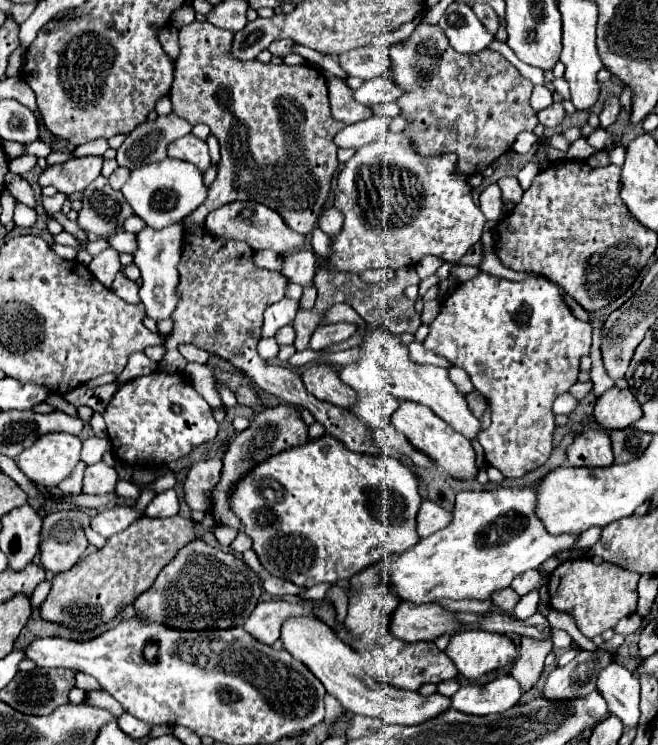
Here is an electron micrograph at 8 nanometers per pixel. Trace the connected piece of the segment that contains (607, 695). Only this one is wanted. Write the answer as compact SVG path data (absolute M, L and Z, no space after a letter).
M612 662L598 676L598 692L604 696L608 710L622 720L624 726L634 728L640 718L640 682L630 670Z

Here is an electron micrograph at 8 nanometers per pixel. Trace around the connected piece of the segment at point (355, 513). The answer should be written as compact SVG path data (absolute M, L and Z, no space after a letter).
M322 436L304 446L290 448L256 466L232 490L232 510L242 520L244 532L254 540L262 566L296 586L350 580L378 560L410 550L418 540L416 512L422 504L416 474L396 458L356 454L340 440Z

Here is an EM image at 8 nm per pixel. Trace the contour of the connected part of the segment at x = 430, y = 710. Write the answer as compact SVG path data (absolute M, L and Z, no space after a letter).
M290 618L282 626L280 640L296 660L306 664L316 674L316 678L324 684L326 692L332 694L352 714L380 718L386 724L414 726L430 718L436 718L440 712L450 708L450 698L446 696L420 696L418 692L404 692L400 688L392 688L390 684L378 684L378 680L372 680L362 668L362 656L354 652L350 646L346 646L334 634L334 630L320 620Z

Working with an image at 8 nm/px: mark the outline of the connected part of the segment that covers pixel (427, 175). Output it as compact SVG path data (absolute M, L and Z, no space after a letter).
M388 134L358 148L338 176L334 206L344 214L342 230L330 238L332 256L326 260L334 272L360 274L370 268L398 270L402 266L414 266L426 254L456 264L480 240L484 230L484 214L472 200L468 176L456 172L456 154L424 158L416 152L416 146L412 146L406 134Z

